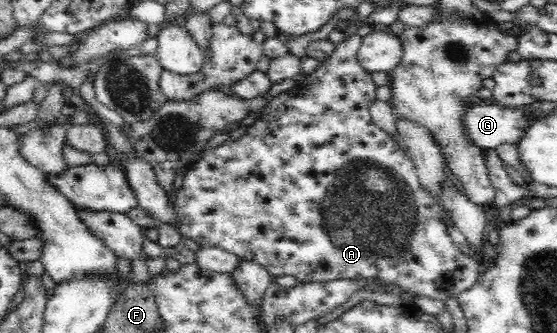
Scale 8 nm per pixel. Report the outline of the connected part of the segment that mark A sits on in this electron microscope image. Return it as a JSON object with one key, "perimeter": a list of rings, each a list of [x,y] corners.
{"perimeter":[[[359,34],[347,37],[336,46],[336,51],[324,65],[320,64],[316,70],[308,74],[294,87],[282,91],[274,96],[269,104],[259,111],[255,122],[246,128],[246,134],[236,141],[228,140],[207,152],[195,163],[195,166],[187,172],[183,179],[182,188],[176,194],[176,202],[173,203],[175,214],[179,219],[179,229],[182,239],[191,239],[200,244],[202,248],[214,247],[232,253],[246,261],[262,265],[270,276],[292,276],[298,284],[310,282],[329,282],[335,279],[362,279],[370,278],[374,281],[386,283],[396,282],[398,287],[404,287],[408,291],[426,295],[432,299],[446,301],[449,297],[457,296],[462,291],[470,289],[478,277],[480,271],[476,263],[466,259],[458,253],[447,229],[442,224],[442,208],[438,200],[432,200],[432,196],[422,192],[418,183],[416,172],[409,155],[404,148],[396,142],[392,134],[380,129],[369,114],[368,103],[376,98],[376,84],[372,83],[370,72],[364,70],[364,81],[356,83],[360,77],[362,66],[357,58],[358,49],[362,43]]]}

